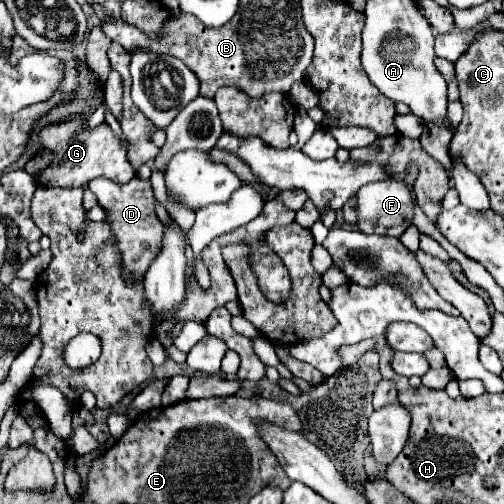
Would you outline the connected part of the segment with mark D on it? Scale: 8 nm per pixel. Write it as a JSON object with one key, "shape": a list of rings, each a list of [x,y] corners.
{"shape":[[[97,177],[88,183],[88,187],[97,196],[99,204],[107,210],[107,222],[111,224],[115,238],[119,242],[121,258],[125,264],[125,272],[133,272],[135,276],[143,276],[155,258],[155,254],[161,248],[161,234],[163,224],[155,214],[153,208],[153,188],[151,182],[143,182],[139,178],[131,180],[125,186],[119,186],[115,182],[105,178]]]}

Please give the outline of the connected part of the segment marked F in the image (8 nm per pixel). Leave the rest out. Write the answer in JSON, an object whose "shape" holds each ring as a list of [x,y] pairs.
{"shape":[[[391,176],[381,182],[365,184],[357,192],[359,198],[359,230],[365,234],[379,234],[379,236],[395,236],[399,238],[411,224],[413,224],[413,212],[415,212],[415,200],[413,190],[407,186],[405,180]]]}

